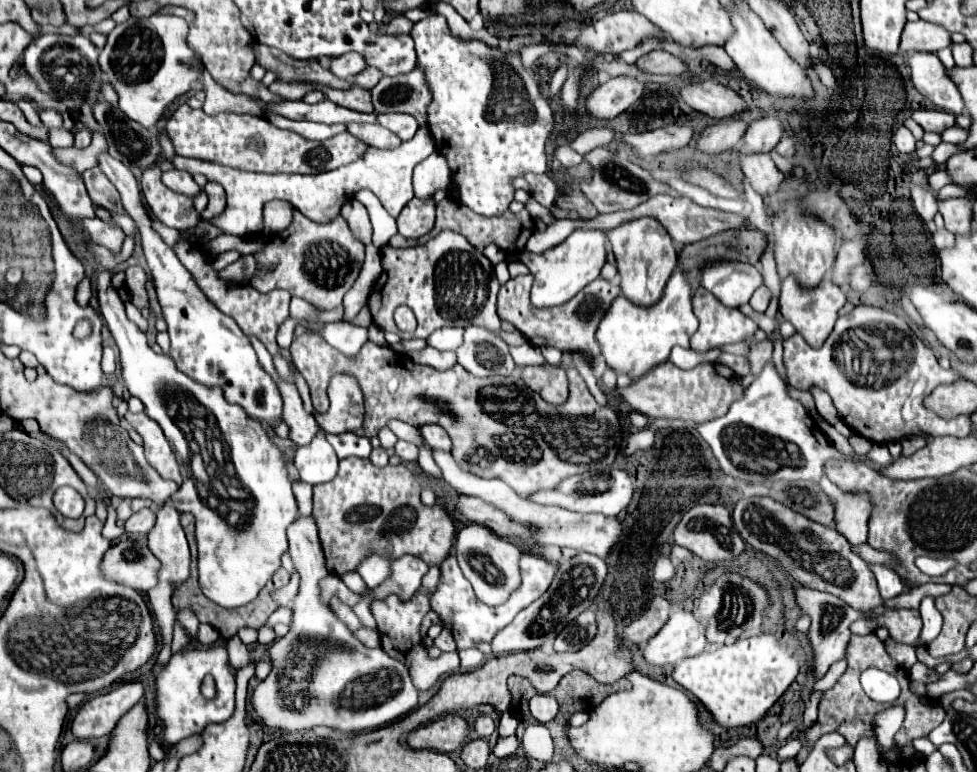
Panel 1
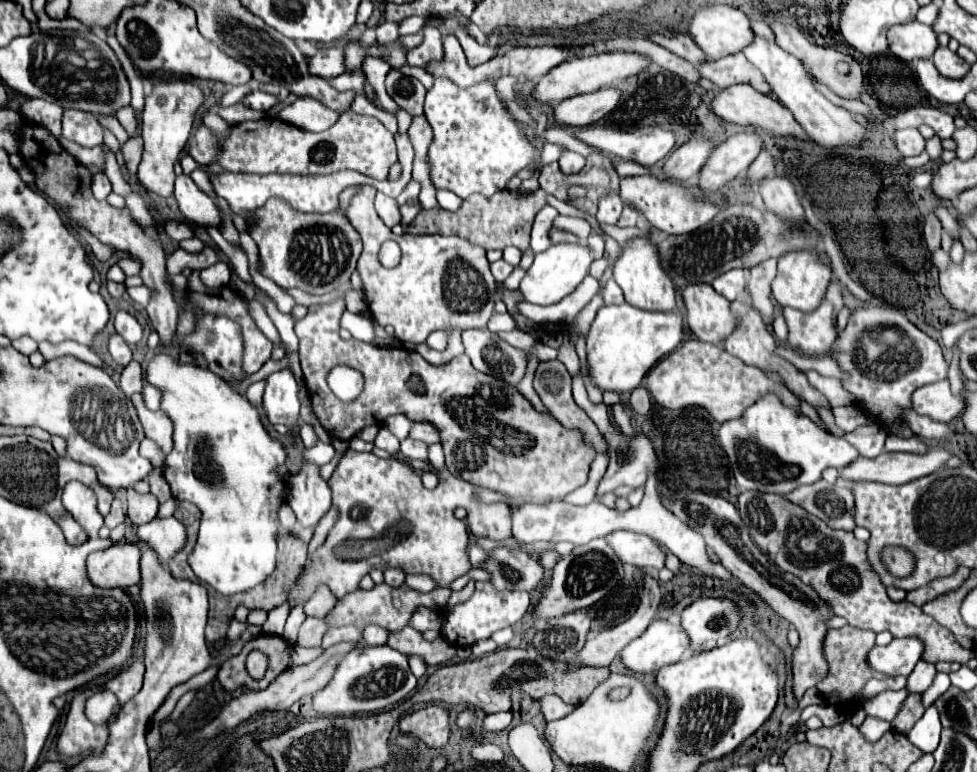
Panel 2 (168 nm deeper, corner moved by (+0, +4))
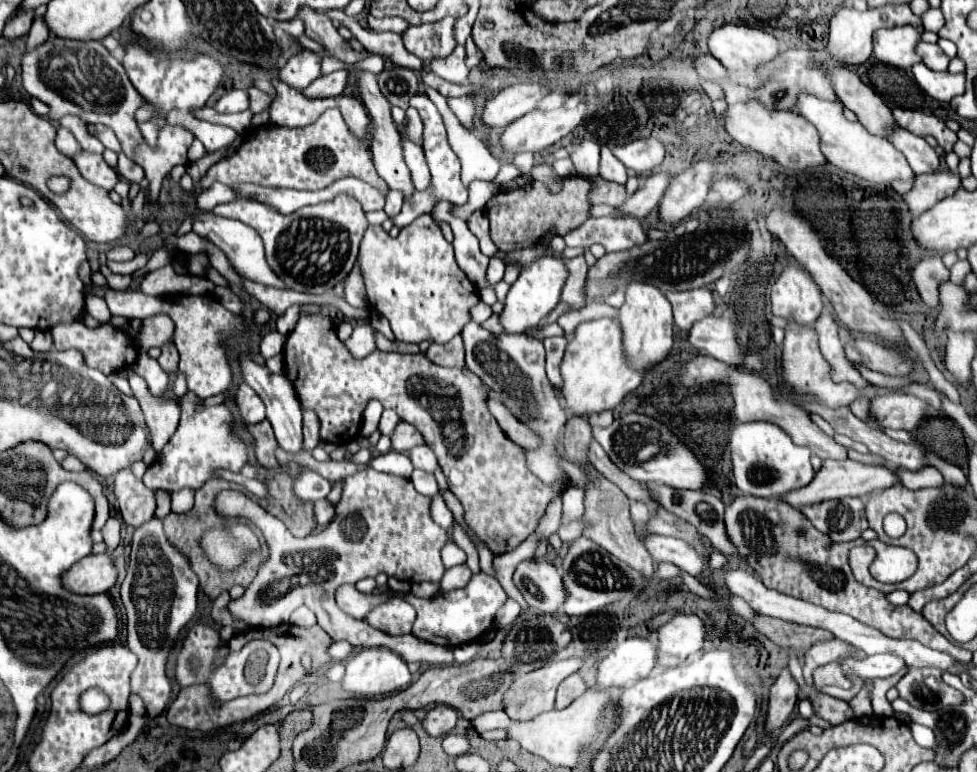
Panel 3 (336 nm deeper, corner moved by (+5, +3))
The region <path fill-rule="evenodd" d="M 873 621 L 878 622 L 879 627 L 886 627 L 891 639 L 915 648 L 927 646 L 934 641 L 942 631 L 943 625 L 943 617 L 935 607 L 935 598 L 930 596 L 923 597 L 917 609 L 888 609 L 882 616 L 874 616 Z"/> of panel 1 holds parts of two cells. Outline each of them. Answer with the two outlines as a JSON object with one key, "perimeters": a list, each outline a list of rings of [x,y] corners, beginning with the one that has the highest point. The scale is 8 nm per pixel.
{"perimeters":[[[[925,596],[921,600],[919,611],[922,614],[920,646],[927,646],[942,631],[943,617],[935,607],[935,598]]],[[[888,609],[882,616],[874,616],[873,621],[878,622],[878,626],[888,629],[889,636],[895,641],[917,648],[920,646],[920,636],[922,630],[922,614],[917,609]]]]}

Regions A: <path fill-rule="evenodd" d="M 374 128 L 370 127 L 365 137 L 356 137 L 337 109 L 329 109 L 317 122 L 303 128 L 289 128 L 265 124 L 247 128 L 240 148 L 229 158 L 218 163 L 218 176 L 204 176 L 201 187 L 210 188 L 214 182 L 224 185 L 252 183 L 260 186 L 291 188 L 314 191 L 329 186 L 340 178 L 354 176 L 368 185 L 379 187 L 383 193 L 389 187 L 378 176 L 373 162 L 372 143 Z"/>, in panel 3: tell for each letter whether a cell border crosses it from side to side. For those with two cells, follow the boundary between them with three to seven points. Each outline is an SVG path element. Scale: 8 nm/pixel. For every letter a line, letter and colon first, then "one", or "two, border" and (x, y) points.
A: one

